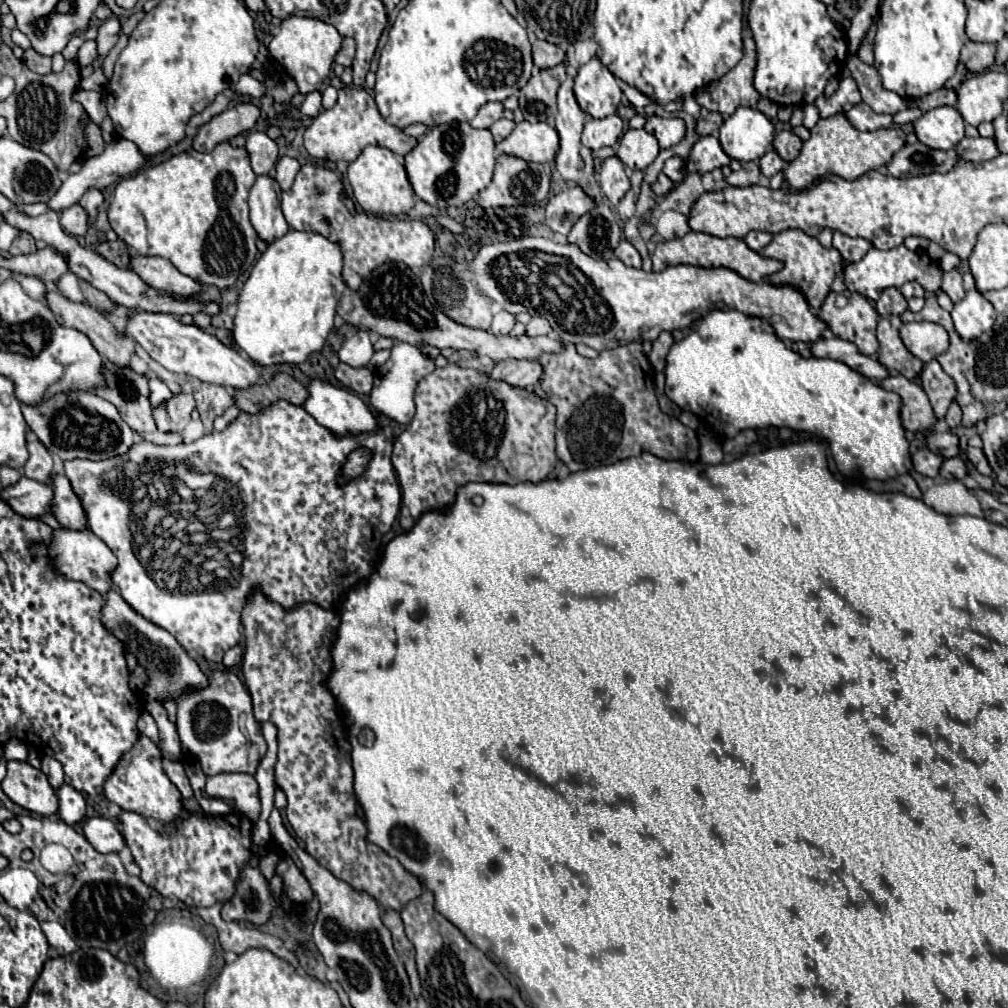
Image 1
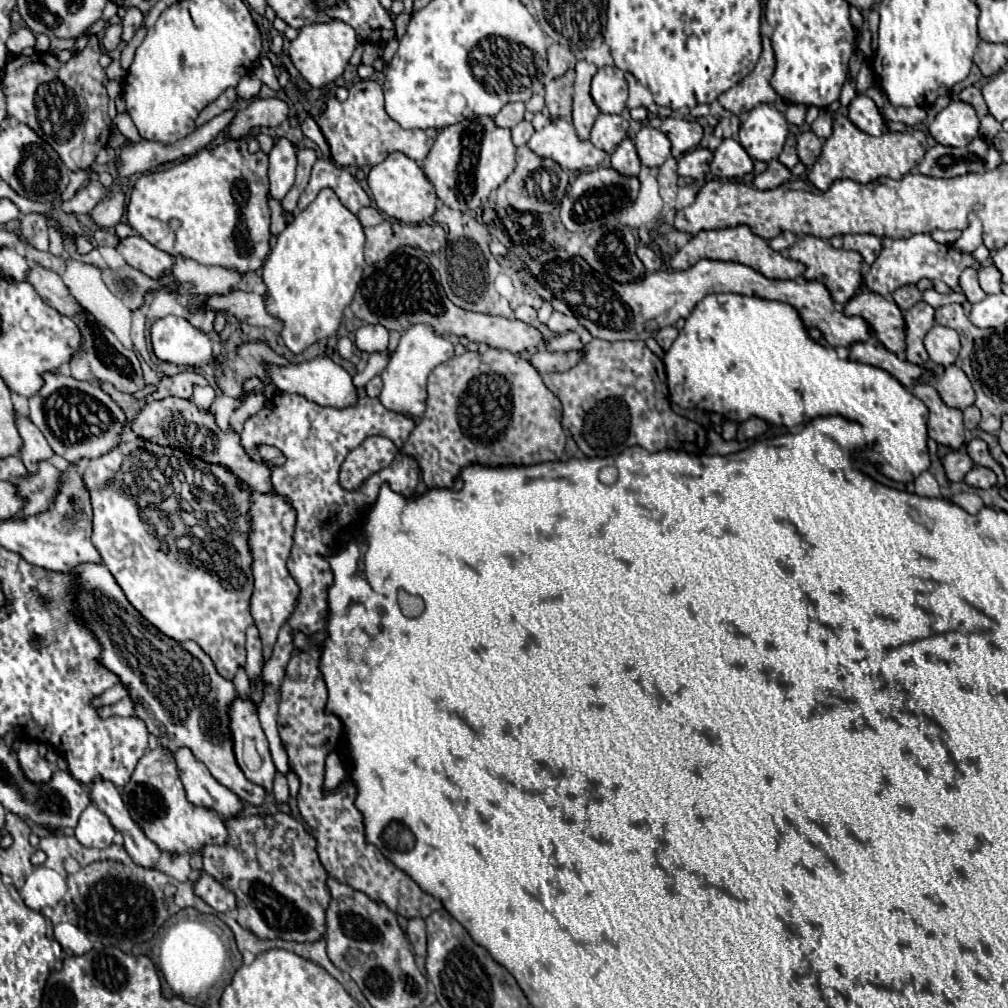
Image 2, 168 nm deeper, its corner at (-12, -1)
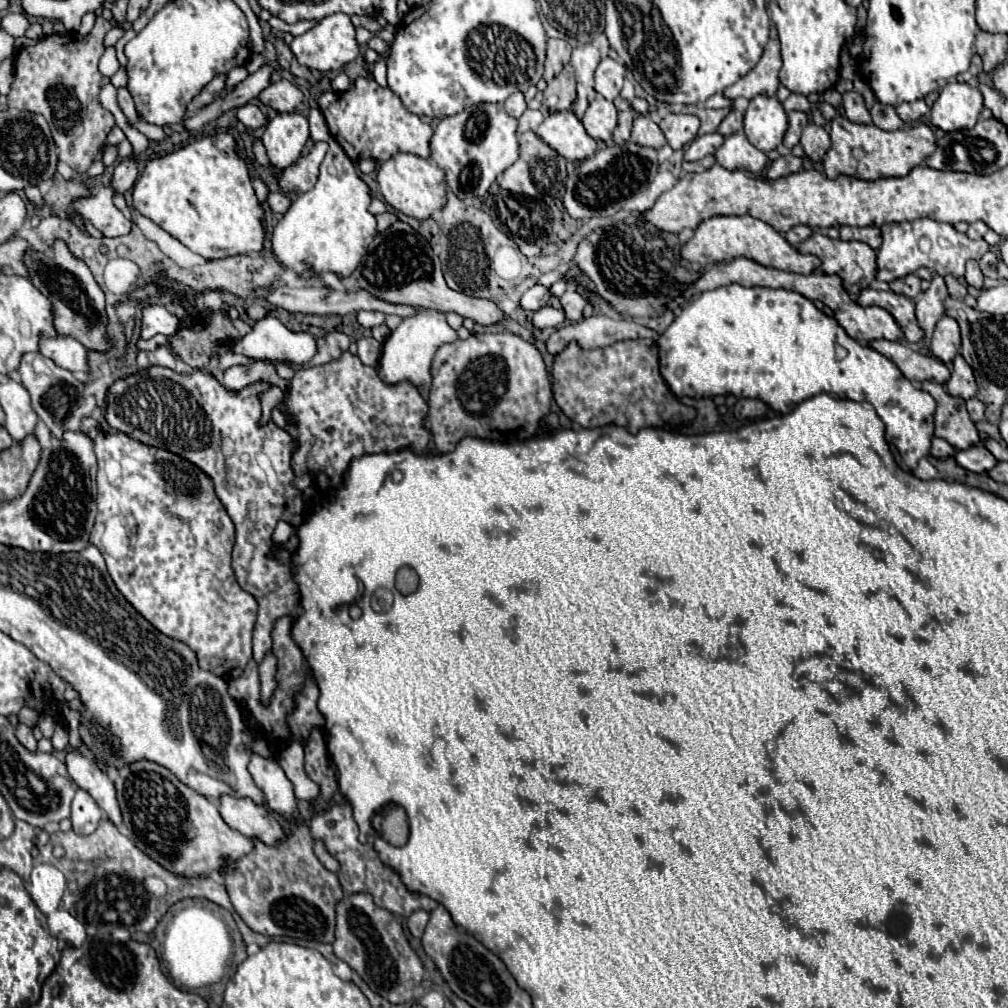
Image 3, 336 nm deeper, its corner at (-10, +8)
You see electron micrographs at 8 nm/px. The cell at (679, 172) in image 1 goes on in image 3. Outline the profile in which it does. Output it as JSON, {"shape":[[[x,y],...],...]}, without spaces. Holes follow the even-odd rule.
{"shape":[[[710,133],[710,135],[702,135],[702,137],[696,137],[688,149],[684,151],[684,161],[700,161],[704,159],[706,155],[712,155],[718,145],[722,145],[724,137],[720,133]]]}

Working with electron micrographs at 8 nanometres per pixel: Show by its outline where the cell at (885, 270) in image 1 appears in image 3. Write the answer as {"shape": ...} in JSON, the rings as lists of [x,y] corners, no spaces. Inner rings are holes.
{"shape":[[[918,219],[906,223],[888,223],[882,227],[882,245],[876,251],[876,279],[878,281],[894,281],[898,277],[906,277],[920,267],[934,269],[938,275],[962,277],[964,265],[968,259],[980,259],[988,251],[988,243],[984,239],[972,241],[964,233],[958,233],[948,223],[938,223],[934,219]]]}

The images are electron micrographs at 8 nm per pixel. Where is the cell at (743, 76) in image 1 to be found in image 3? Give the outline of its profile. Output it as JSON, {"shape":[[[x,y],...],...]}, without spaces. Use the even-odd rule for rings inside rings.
{"shape":[[[774,25],[770,27],[770,41],[756,63],[752,71],[748,71],[742,79],[738,79],[734,85],[730,85],[724,91],[724,97],[736,99],[736,97],[746,97],[752,99],[756,95],[776,95],[778,89],[778,71],[782,67],[780,53],[780,43]]]}

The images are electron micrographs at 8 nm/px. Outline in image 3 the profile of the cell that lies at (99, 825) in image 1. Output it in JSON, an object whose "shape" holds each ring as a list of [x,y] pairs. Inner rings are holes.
{"shape":[[[78,789],[72,801],[72,829],[78,835],[90,835],[102,821],[102,809],[96,801],[84,791]]]}

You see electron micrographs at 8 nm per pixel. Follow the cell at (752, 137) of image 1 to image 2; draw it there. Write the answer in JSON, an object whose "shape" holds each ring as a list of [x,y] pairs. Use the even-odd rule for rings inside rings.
{"shape":[[[760,104],[752,108],[740,126],[740,144],[754,160],[762,162],[778,158],[786,136],[788,122],[770,104]]]}

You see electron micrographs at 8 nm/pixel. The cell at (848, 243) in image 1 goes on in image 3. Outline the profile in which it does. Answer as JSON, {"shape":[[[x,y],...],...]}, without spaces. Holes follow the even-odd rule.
{"shape":[[[840,227],[840,239],[842,241],[862,241],[870,245],[872,249],[878,249],[882,245],[878,227]]]}

